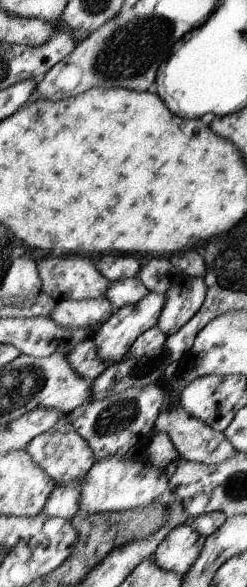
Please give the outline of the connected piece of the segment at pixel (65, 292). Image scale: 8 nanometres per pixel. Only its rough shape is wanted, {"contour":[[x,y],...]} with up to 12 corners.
{"contour":[[89,258],[37,263],[41,292],[56,302],[104,297],[112,282]]}

